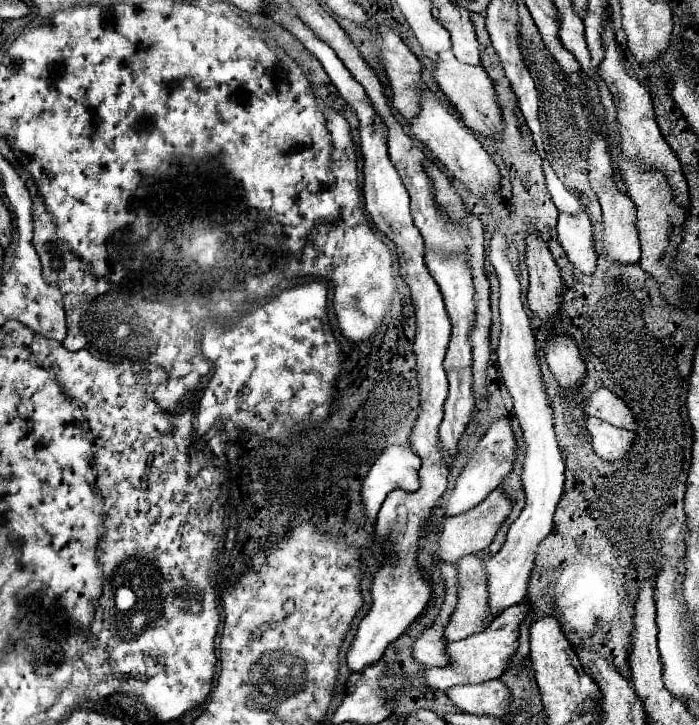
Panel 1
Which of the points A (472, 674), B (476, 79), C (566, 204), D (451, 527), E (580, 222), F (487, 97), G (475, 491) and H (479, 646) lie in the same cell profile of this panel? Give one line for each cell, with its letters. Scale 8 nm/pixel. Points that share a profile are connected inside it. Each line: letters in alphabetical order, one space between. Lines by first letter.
A H
B F
C
D
E
G

